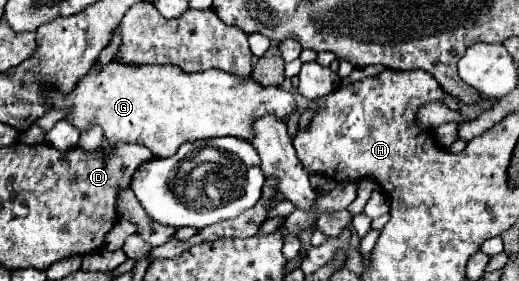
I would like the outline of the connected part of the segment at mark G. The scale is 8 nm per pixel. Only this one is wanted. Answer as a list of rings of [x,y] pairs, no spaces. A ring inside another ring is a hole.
[[[108,63],[102,71],[92,67],[88,75],[76,85],[70,95],[60,95],[58,91],[48,91],[46,95],[52,101],[52,109],[68,109],[68,121],[84,131],[90,123],[98,123],[104,129],[104,141],[108,143],[144,143],[150,151],[156,151],[158,157],[172,157],[182,143],[226,137],[234,135],[246,141],[252,141],[254,129],[252,123],[266,113],[276,115],[276,119],[286,121],[296,111],[296,101],[292,93],[280,87],[264,87],[254,79],[240,79],[222,69],[210,69],[204,73],[186,73],[176,65],[142,65],[130,67],[120,63]]]

